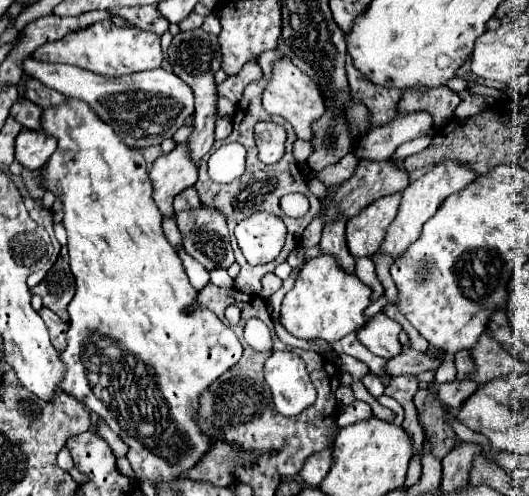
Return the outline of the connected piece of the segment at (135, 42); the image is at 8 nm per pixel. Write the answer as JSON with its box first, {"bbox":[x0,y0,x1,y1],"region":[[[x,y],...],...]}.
{"bbox":[33,19,163,77],"region":[[[105,19],[87,29],[73,31],[59,41],[41,45],[33,53],[33,59],[47,61],[47,63],[69,63],[103,77],[121,77],[121,75],[131,75],[131,73],[161,67],[163,53],[161,53],[159,37],[155,33],[145,33],[139,31],[137,27],[129,27],[129,29],[115,27],[111,19]]]}

